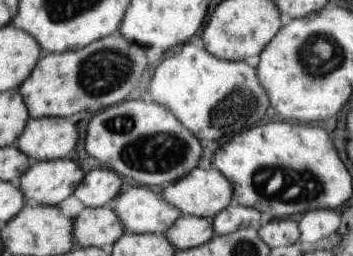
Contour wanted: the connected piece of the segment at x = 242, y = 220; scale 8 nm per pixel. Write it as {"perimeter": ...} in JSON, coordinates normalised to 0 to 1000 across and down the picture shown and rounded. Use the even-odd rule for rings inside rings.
{"perimeter":[[[654,793],[618,844],[601,852],[603,910],[609,922],[663,910],[708,871],[737,863],[739,832],[714,809]]]}

